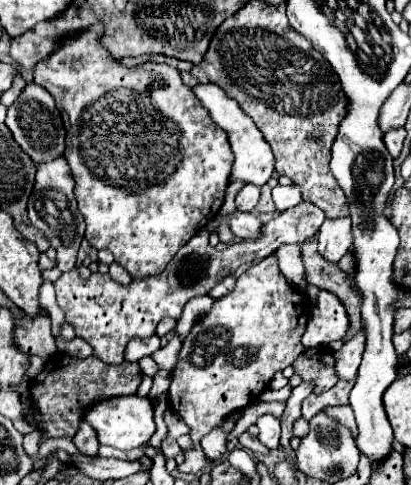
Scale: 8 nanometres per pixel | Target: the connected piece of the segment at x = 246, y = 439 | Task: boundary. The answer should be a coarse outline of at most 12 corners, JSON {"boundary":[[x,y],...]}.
{"boundary":[[247,431],[237,437],[247,451],[269,453],[257,437],[251,437]]}

